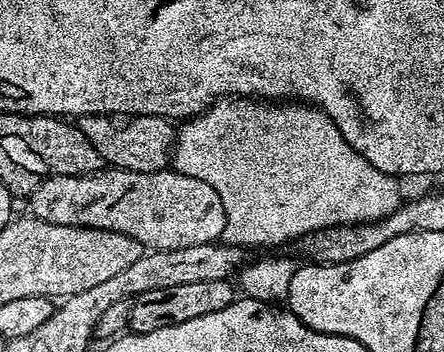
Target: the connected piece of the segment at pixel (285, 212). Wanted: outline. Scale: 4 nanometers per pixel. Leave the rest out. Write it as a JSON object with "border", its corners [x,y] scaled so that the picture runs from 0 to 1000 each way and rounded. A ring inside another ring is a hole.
{"border":[[[520,273],[484,287],[482,298],[455,324],[444,324],[439,335],[412,344],[399,361],[392,398],[392,435],[387,440],[390,480],[414,500],[432,500],[441,511],[459,511],[459,523],[477,523],[486,545],[495,554],[495,571],[505,577],[509,605],[509,634],[498,685],[514,699],[635,699],[642,688],[676,682],[687,665],[709,665],[714,653],[736,653],[750,642],[795,642],[802,631],[845,631],[883,602],[905,582],[910,554],[896,531],[899,509],[883,494],[856,489],[856,477],[838,477],[784,398],[757,364],[757,352],[739,327],[705,295],[682,295],[669,284],[635,284],[619,295],[608,284],[574,284],[570,278],[541,278]]]}

